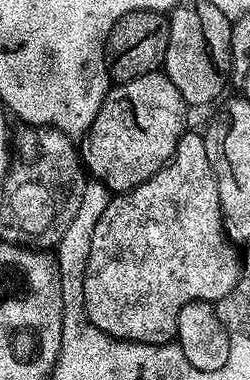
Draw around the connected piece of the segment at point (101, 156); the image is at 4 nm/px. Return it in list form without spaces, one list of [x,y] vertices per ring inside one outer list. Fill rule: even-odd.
[[[161,70],[143,74],[129,81],[128,84],[117,84],[110,87],[103,106],[99,106],[99,114],[95,114],[95,122],[89,127],[83,140],[85,143],[83,164],[88,175],[96,183],[105,185],[113,194],[130,192],[143,181],[150,180],[177,153],[177,144],[187,130],[185,111],[187,111],[186,102],[179,94],[175,82],[171,82]]]

